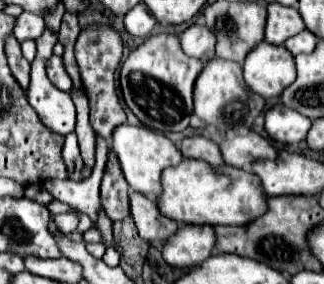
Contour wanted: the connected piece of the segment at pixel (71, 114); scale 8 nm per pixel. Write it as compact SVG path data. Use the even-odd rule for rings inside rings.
M45 28L43 36L37 40L37 56L31 62L31 86L29 86L29 104L33 110L39 114L41 122L61 134L67 136L75 132L75 106L73 100L67 92L55 88L47 74L45 74L45 64L49 56L53 54L51 48L57 42L57 36L53 30Z

